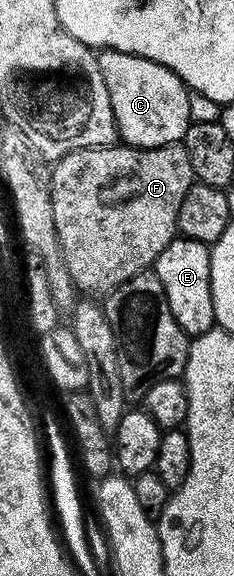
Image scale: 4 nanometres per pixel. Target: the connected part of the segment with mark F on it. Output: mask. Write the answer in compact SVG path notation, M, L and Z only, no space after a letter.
M183 143L167 144L161 148L79 148L55 161L51 175L50 199L61 254L69 268L70 278L84 294L110 293L122 282L155 265L158 254L166 250L171 240L177 239L178 210L182 198L186 198L194 183L190 154L186 154Z

